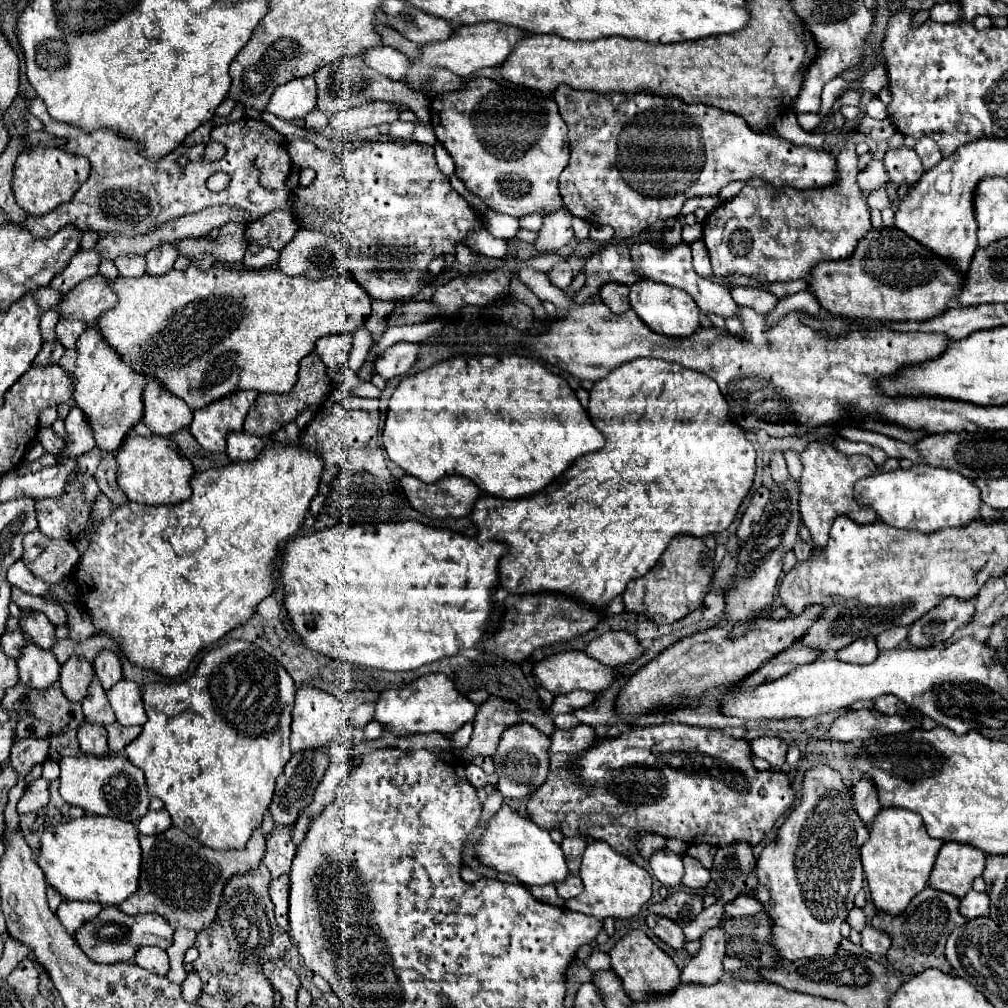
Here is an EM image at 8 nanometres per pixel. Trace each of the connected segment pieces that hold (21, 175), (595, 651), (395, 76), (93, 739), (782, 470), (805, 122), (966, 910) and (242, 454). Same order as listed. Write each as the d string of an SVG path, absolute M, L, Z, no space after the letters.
M28 147L16 159L12 189L16 193L16 201L26 213L40 215L56 209L56 205L62 205L64 201L70 201L88 175L90 165L84 155L74 155L68 151L64 153L64 149L58 147Z
M608 631L592 639L586 645L584 653L598 659L604 665L624 665L638 659L644 653L644 649L634 639L634 635L626 631Z
M378 45L376 49L368 49L368 53L364 53L364 63L372 69L376 69L378 73L386 75L392 81L398 83L408 83L408 69L410 69L410 61L406 55L402 55L400 51L388 47L388 45Z
M84 721L80 727L78 727L78 741L80 741L80 749L84 753L90 753L90 755L108 755L110 749L106 745L106 729L100 727L100 725L94 725L94 723L88 723Z
M774 453L772 455L770 469L772 469L772 477L774 477L776 483L784 483L788 479L788 471L786 471L786 463L784 463L784 455L782 453Z
M798 113L798 125L804 131L814 131L822 123L822 115L812 115L812 113Z
M970 889L970 891L966 893L966 897L960 901L960 913L962 913L966 919L976 919L976 917L982 917L982 915L988 915L988 913L990 913L988 895Z
M232 431L226 439L226 453L232 461L250 461L264 447L264 441L246 431Z

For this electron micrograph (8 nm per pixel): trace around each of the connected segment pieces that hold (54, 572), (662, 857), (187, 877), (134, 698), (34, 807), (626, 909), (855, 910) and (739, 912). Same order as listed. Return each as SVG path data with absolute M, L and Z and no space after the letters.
M38 529L24 537L24 561L34 569L34 575L43 581L60 581L72 573L80 553L66 539L48 539Z
M660 849L660 851L654 851L650 855L650 869L652 869L654 877L666 887L680 885L680 879L684 875L680 855L676 855L668 849Z
M170 827L166 833L160 835L140 835L142 847L142 873L140 873L140 887L128 901L120 905L120 909L128 915L142 915L142 913L158 913L170 921L174 929L188 927L192 931L202 931L212 925L222 887L226 885L228 877L236 873L244 873L248 869L256 869L266 853L266 839L262 827L258 827L248 845L244 849L210 849L196 839L188 837L182 829Z
M130 679L118 681L110 691L108 691L110 705L116 713L116 721L122 725L144 725L146 713L142 705L142 695L138 683Z
M38 779L32 785L26 787L24 797L18 801L18 813L26 815L26 813L36 813L40 809L44 809L50 801L50 791L48 791L48 781L46 779Z
M592 841L582 857L580 865L580 877L584 881L584 891L580 897L572 897L566 901L566 907L576 913L592 915L596 919L604 917L634 917L640 907L650 899L652 895L652 877L646 869L630 861L626 855L616 853L608 843L604 841Z
M852 907L850 913L848 913L848 923L850 923L850 927L862 931L862 929L864 929L864 921L866 921L864 911L862 911L860 907Z
M744 895L744 897L738 897L736 901L728 903L726 915L728 917L744 917L744 915L756 915L760 911L764 911L764 905L756 897Z

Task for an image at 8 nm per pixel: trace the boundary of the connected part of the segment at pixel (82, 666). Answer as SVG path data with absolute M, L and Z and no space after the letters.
M70 657L60 671L60 687L70 701L82 701L94 679L94 667L86 657Z

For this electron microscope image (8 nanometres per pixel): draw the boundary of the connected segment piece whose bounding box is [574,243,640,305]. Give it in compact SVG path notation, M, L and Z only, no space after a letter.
M620 243L608 245L602 251L588 257L584 265L584 273L586 273L586 283L574 297L578 305L584 305L592 297L596 297L604 283L614 281L614 283L632 285L640 281L640 277L636 277L636 269L632 269L628 247Z

